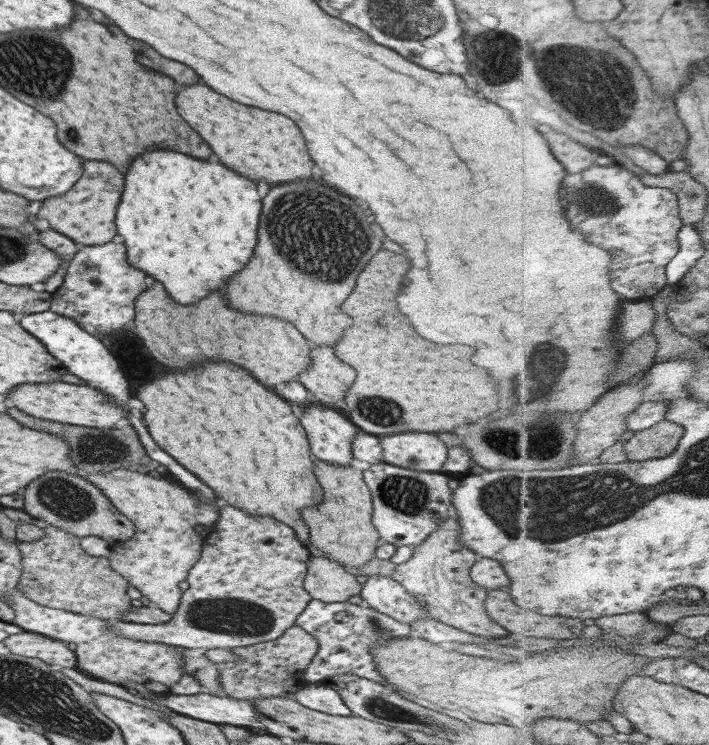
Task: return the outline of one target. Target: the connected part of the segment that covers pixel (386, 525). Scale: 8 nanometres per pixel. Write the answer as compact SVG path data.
M382 462L373 464L364 471L363 479L373 500L372 522L383 543L397 547L416 547L426 540L443 520L457 514L453 502L450 501L452 490L448 487L448 474L418 472Z

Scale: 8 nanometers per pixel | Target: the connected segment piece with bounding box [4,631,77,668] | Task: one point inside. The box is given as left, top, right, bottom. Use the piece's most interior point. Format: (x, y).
(34, 645)

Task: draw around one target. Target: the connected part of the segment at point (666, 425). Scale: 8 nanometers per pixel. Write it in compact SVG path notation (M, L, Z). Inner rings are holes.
M665 420L648 430L638 431L626 445L629 460L645 461L669 457L681 444L685 426Z

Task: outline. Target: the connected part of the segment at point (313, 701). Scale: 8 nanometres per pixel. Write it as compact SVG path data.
M307 683L292 697L298 704L334 716L350 716L353 712L344 705L340 693L331 686Z

